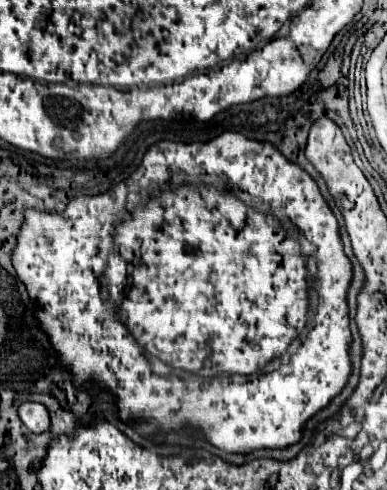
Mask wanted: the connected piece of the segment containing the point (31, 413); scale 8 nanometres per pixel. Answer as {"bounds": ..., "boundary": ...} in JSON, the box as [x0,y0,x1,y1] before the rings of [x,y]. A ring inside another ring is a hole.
{"bounds":[18,403,50,433],"boundary":[[[22,403],[18,407],[22,423],[32,431],[32,433],[44,433],[50,425],[50,417],[44,405],[40,403]]]}

